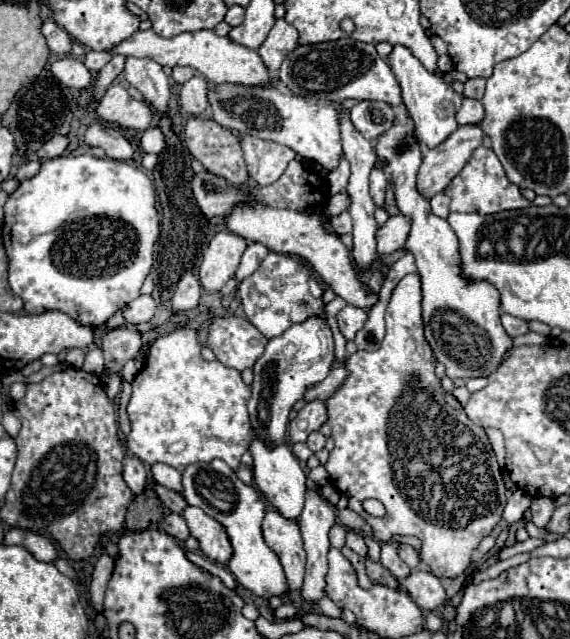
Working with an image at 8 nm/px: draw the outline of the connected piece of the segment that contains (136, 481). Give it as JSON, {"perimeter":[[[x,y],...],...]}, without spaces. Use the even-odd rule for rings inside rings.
{"perimeter":[[[135,456],[125,458],[123,460],[123,478],[125,478],[125,482],[133,494],[141,494],[145,490],[145,484],[147,484],[145,464]]]}

